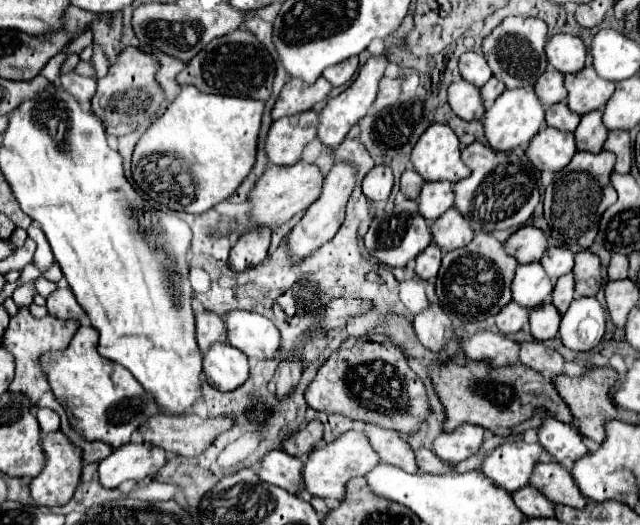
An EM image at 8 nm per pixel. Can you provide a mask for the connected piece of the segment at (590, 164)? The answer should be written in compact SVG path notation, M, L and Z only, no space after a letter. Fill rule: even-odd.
M578 151L572 161L554 175L552 191L554 195L548 197L550 205L544 207L544 217L548 221L548 227L552 233L560 235L566 245L578 245L582 249L588 249L594 243L594 237L598 233L598 223L606 207L616 201L616 191L610 185L610 175L614 167L616 157L610 151L600 153L588 153Z

